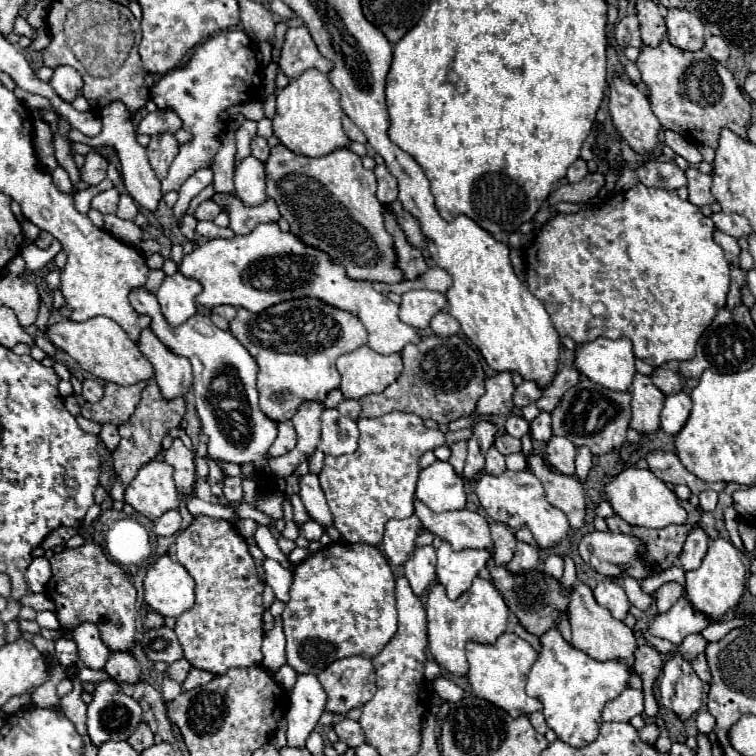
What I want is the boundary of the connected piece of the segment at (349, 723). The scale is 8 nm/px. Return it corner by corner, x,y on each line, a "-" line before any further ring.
344,719
338,725
334,725
334,731
338,735
340,741
344,741
348,747
360,747
366,743
366,737
362,735
362,727
360,723
352,721
352,719

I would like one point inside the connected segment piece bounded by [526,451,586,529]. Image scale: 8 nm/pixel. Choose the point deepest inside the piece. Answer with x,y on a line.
565,492

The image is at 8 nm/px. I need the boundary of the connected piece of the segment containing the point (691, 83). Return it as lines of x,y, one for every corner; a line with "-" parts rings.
662,39
658,47
642,47
636,61
642,81
650,89
650,107
664,129
680,133
692,143
704,143
710,147
718,145
720,129
728,127
736,135
746,137
750,123
750,103
732,79
732,73
724,63
714,65
706,49
682,51

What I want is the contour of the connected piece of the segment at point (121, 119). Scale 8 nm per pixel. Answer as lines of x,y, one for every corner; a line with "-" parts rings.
120,101
110,103
108,107
104,107
100,111
100,117
102,117
102,131
96,137
87,137
80,131
73,129
68,133
68,141
82,141
82,143
88,143
88,145
110,145
110,147
114,147
116,153
118,153
118,159
120,159
120,173
122,173
126,191
132,195
132,199
140,207
144,207
144,209
148,209
148,211
154,213
158,209
160,199
162,199
160,179
156,177
156,173
152,171
152,167
148,163
146,149
142,145
138,145
138,141
136,141
134,125
130,121
130,115
126,111
126,107

